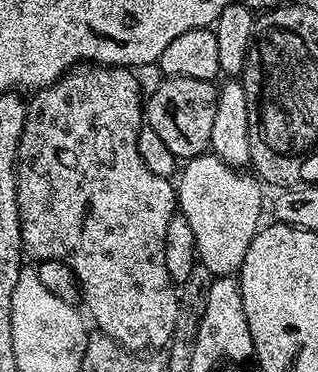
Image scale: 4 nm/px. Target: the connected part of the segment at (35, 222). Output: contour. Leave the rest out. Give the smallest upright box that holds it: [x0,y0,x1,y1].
[18,65,180,353]

